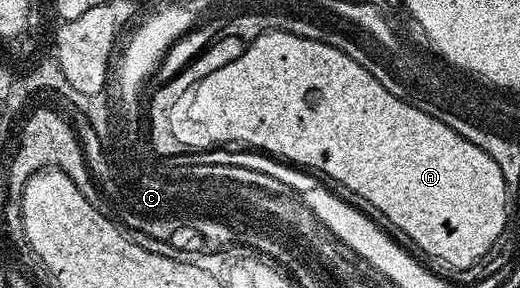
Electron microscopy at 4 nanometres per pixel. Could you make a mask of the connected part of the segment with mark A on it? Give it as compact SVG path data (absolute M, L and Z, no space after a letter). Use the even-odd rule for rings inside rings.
M268 31L262 36L256 37L244 48L241 58L233 58L221 70L213 70L213 74L203 76L199 83L191 89L189 99L185 104L185 120L192 124L191 132L199 140L204 140L207 146L246 146L251 150L262 150L276 158L282 158L296 166L302 166L316 173L324 172L331 180L336 180L343 188L356 192L367 204L372 204L381 215L387 216L387 220L395 228L400 228L417 247L431 256L436 256L444 265L450 260L471 260L471 252L479 252L479 244L488 244L489 238L494 238L495 220L501 220L503 216L503 180L497 178L495 162L489 158L489 154L483 156L471 156L473 142L457 130L453 130L445 122L425 114L417 106L389 94L365 66L353 62L349 54L329 46L323 40L310 40L305 36L285 31Z

